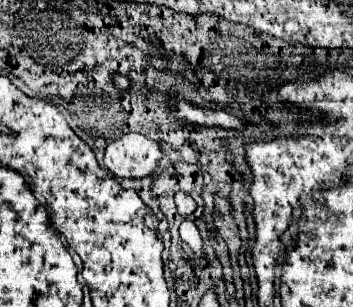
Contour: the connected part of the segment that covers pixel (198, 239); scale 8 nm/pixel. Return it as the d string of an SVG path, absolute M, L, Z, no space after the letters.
M185 219L185 221L181 223L181 227L179 227L179 235L181 235L181 239L183 239L199 257L203 257L203 237L201 237L201 231L199 231L199 227L195 225L195 221Z

